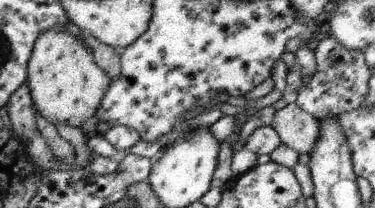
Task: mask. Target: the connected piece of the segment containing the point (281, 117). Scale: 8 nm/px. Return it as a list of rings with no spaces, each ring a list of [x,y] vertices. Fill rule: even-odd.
[[[295,102],[275,109],[267,123],[279,136],[280,143],[294,149],[298,154],[308,154],[311,151],[320,126],[319,121]]]

